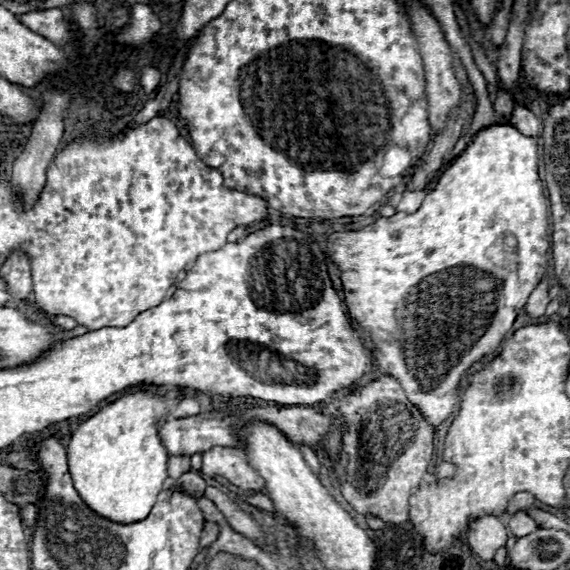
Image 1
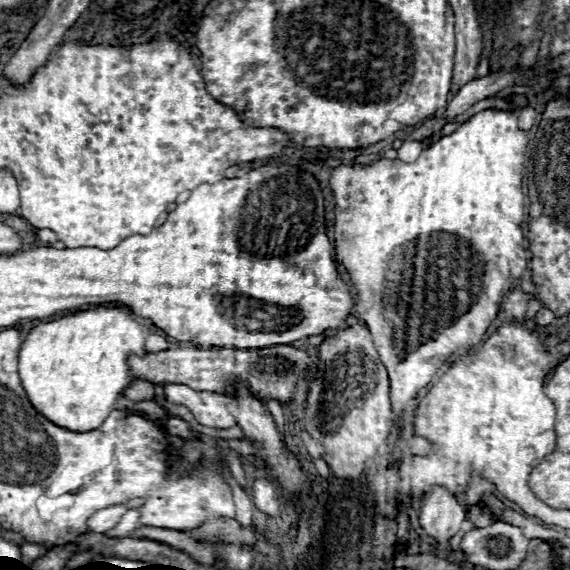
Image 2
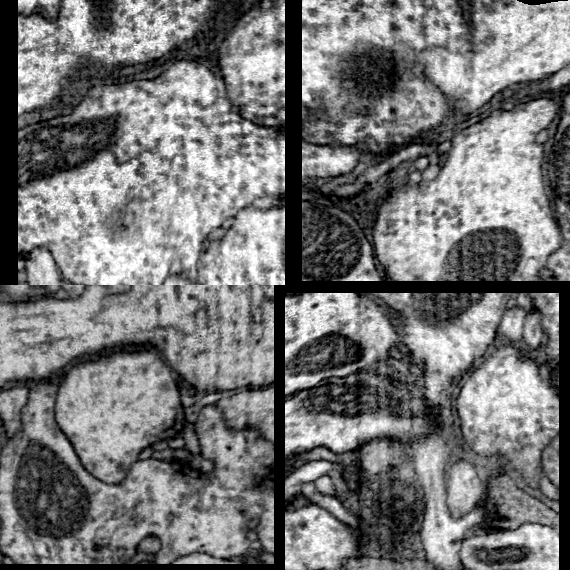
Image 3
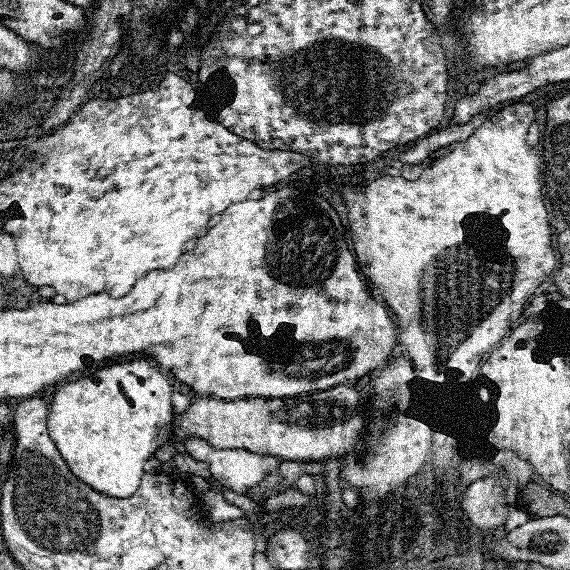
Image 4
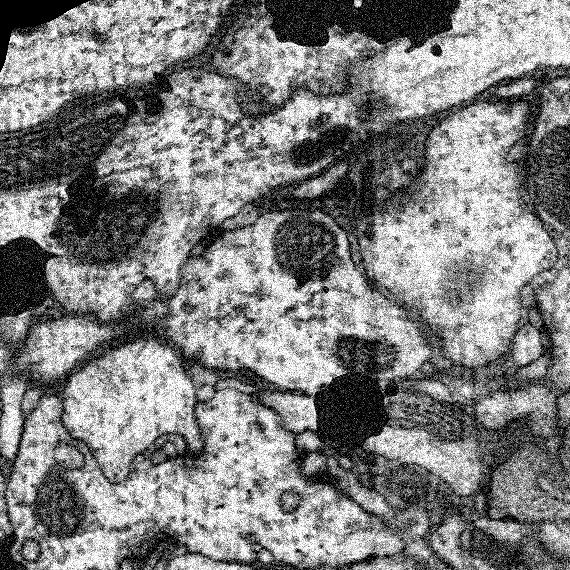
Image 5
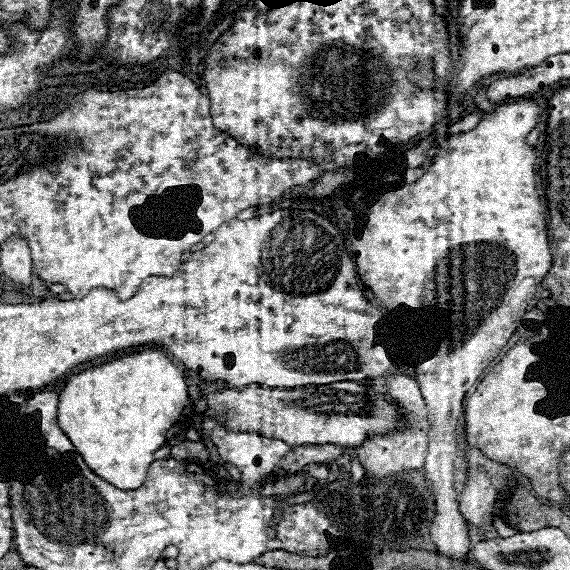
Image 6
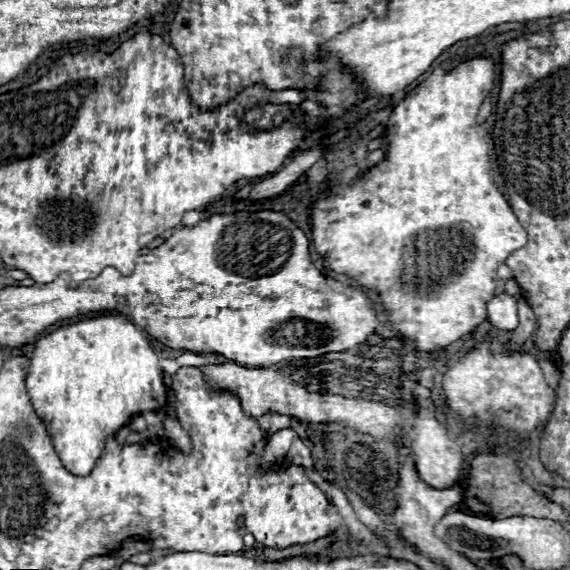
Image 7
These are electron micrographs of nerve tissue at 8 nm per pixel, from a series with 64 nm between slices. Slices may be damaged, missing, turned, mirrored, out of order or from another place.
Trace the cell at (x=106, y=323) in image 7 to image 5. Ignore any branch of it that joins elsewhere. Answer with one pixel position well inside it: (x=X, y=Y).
(x=120, y=405)

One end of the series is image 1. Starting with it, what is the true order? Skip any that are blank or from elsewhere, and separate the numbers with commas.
1, 2, 4, 6, 3, 7, 5

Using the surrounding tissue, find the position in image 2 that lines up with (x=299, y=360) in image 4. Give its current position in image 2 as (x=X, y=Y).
(x=267, y=317)

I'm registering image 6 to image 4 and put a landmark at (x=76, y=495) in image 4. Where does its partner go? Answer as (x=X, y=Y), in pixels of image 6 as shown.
(x=88, y=490)

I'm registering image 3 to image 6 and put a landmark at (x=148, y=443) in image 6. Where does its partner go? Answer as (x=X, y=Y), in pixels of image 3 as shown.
(x=137, y=445)

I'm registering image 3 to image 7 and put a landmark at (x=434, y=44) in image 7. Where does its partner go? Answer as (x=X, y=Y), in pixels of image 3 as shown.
(x=500, y=80)

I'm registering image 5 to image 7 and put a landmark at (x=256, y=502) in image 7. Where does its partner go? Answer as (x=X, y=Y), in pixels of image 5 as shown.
(x=278, y=519)

